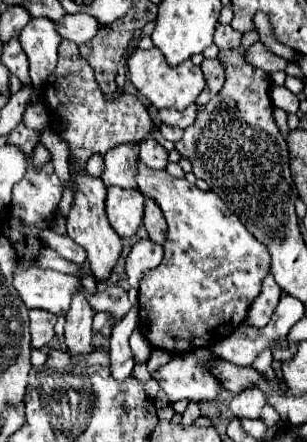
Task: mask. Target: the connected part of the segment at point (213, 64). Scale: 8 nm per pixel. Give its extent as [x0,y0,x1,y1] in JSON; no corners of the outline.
[197,59,225,105]

